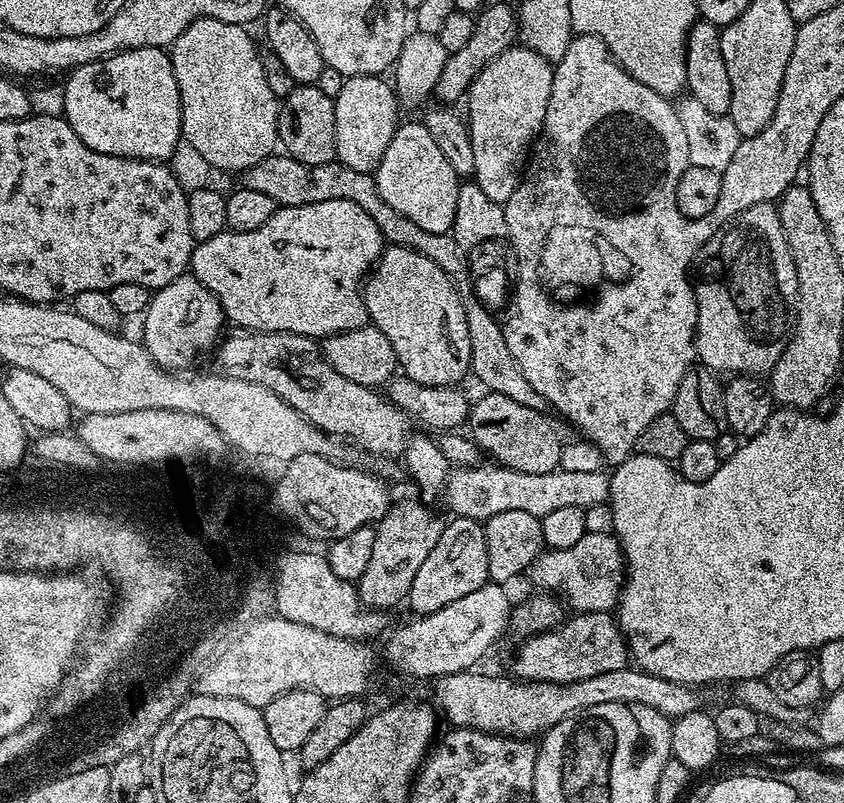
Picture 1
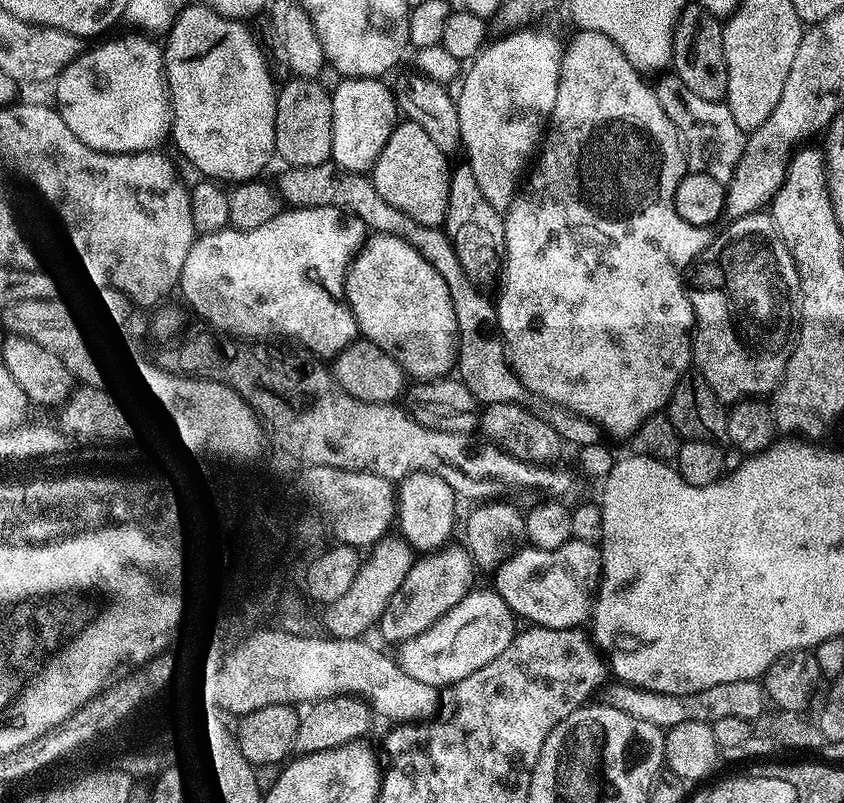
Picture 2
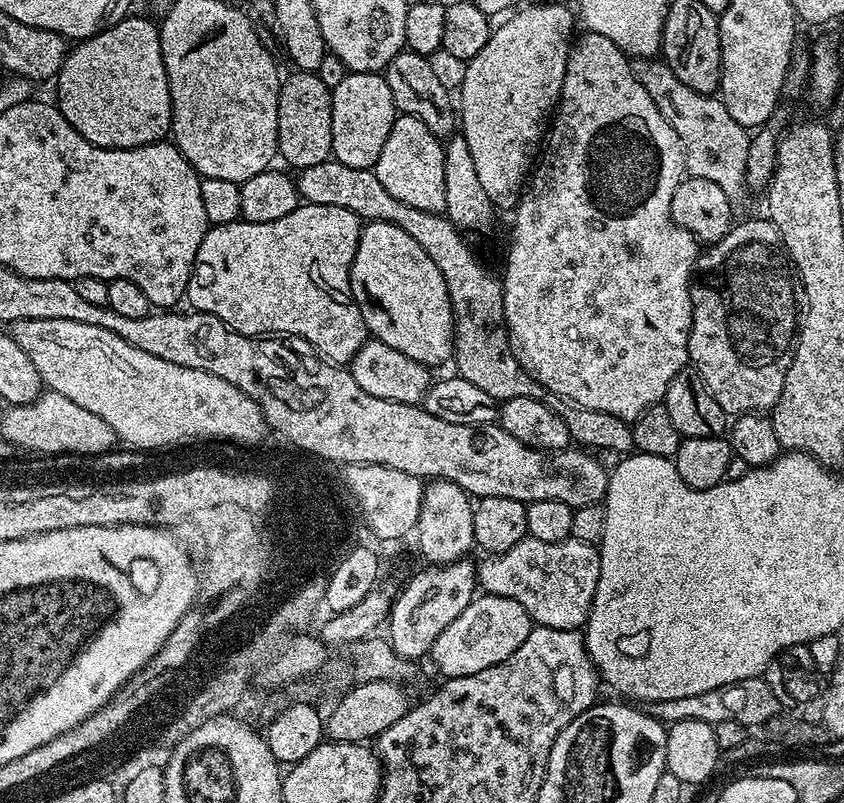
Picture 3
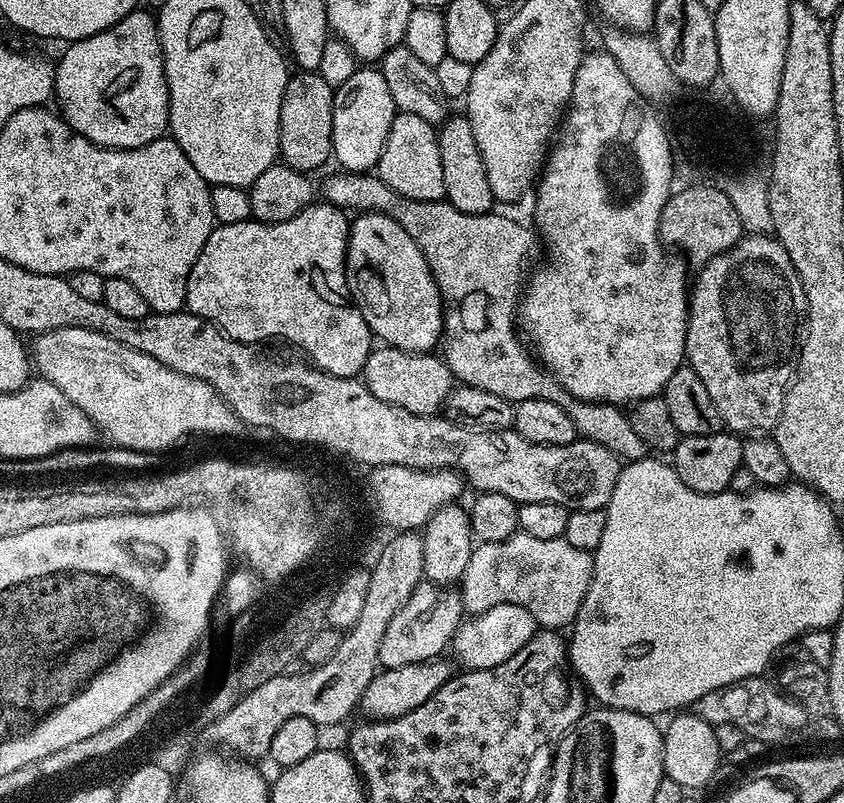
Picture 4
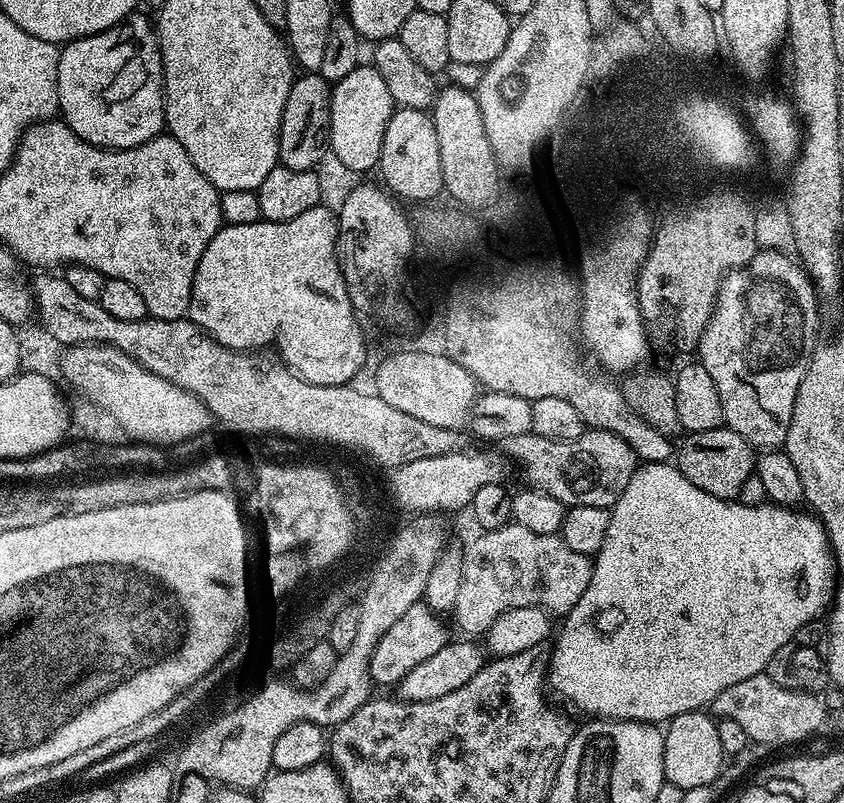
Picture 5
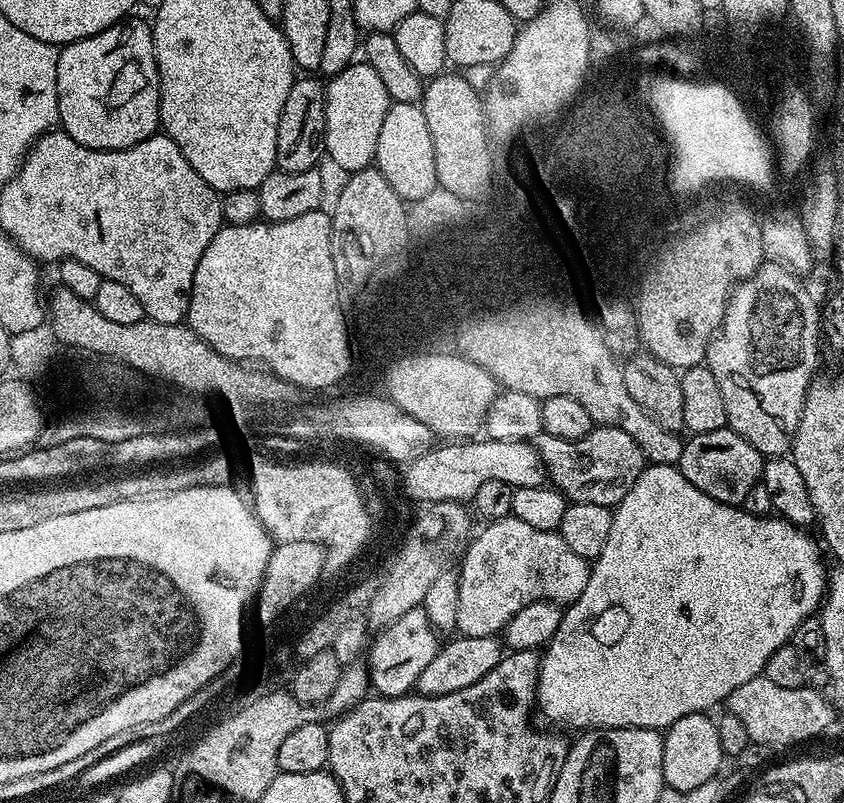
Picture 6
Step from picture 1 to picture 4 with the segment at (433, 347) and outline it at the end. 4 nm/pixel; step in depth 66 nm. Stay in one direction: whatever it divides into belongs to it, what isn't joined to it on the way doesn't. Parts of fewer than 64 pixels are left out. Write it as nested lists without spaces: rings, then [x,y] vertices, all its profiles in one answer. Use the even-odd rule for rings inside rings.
[[[361,212],[355,218],[357,220],[353,219],[348,229],[348,258],[344,261],[352,303],[360,309],[362,318],[366,318],[377,341],[404,352],[431,353],[435,349],[432,347],[435,344],[437,347],[444,335],[444,301],[422,250],[418,250],[414,238],[410,238],[410,234],[406,234],[406,230],[386,214]]]

